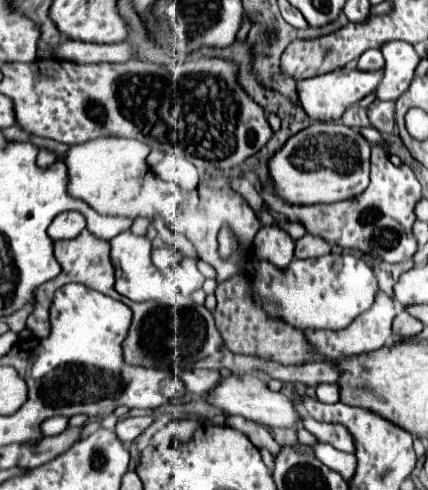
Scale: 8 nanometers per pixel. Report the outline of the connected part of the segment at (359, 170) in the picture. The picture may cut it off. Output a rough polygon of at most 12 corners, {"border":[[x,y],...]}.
{"border":[[337,122],[267,162],[275,194],[329,204],[369,186],[369,142]]}

